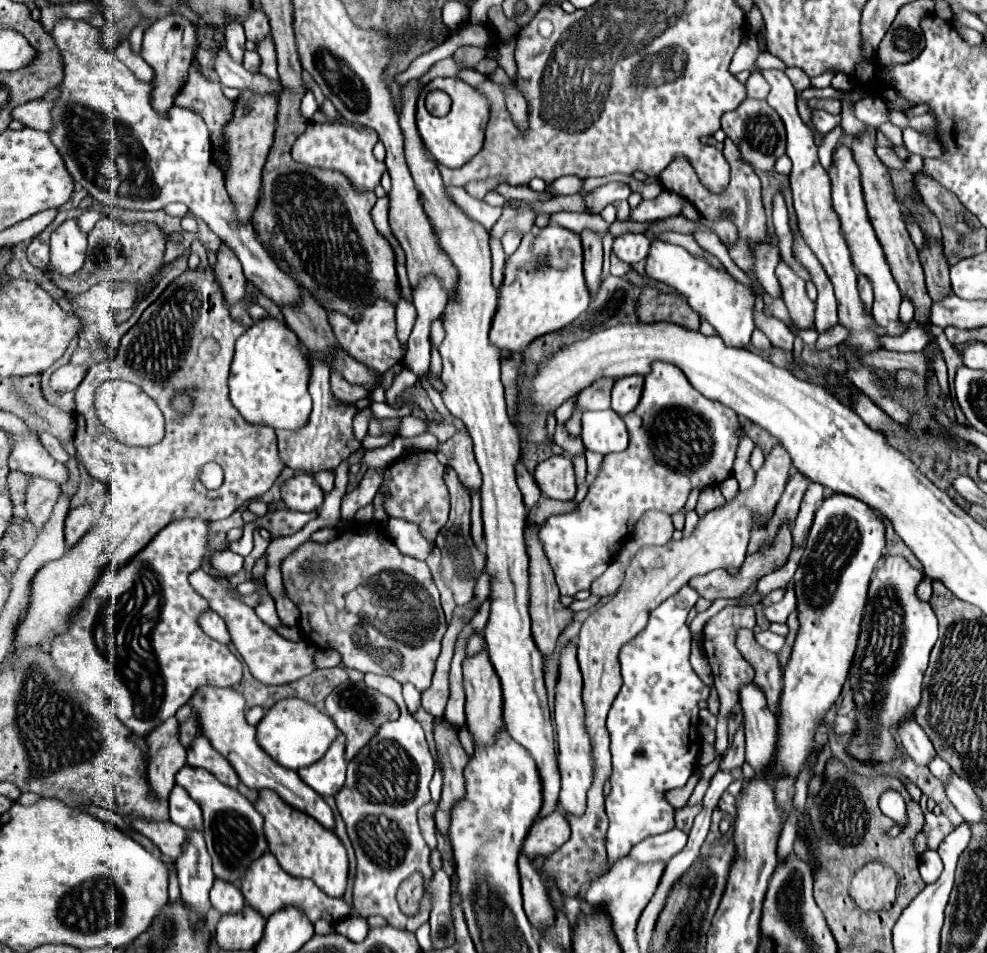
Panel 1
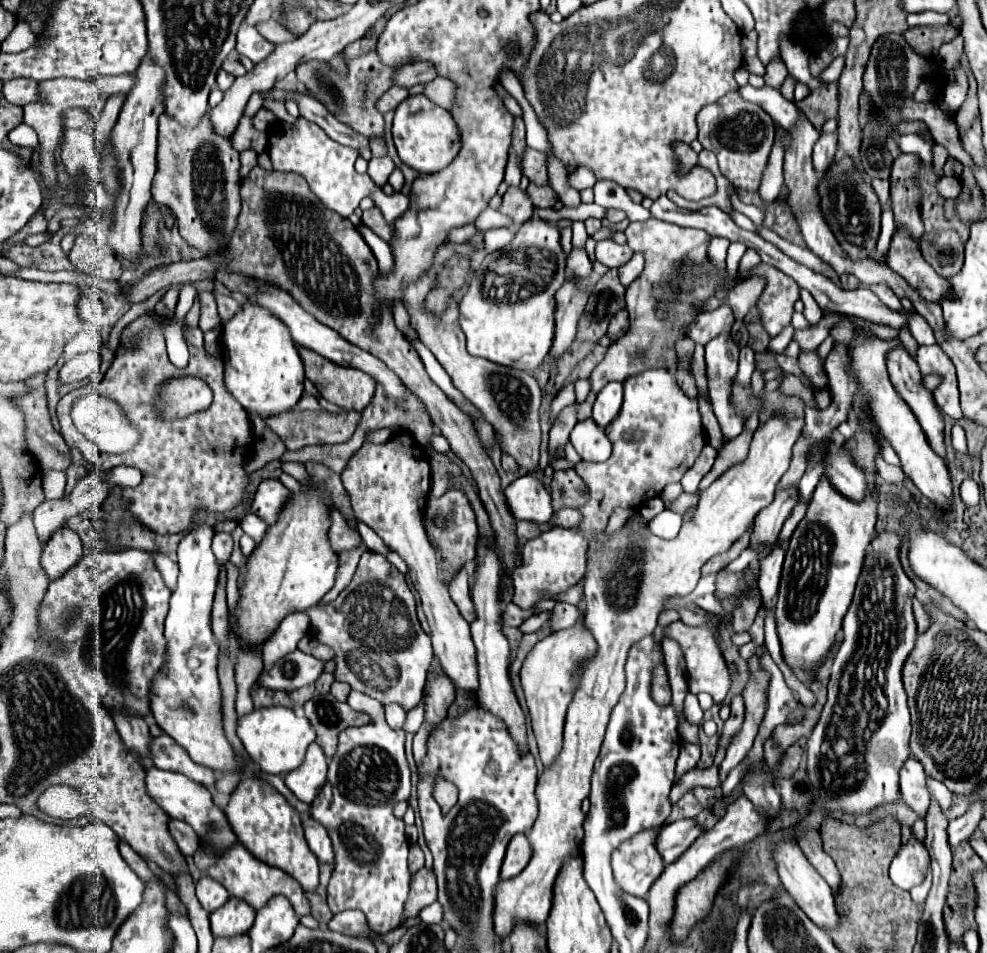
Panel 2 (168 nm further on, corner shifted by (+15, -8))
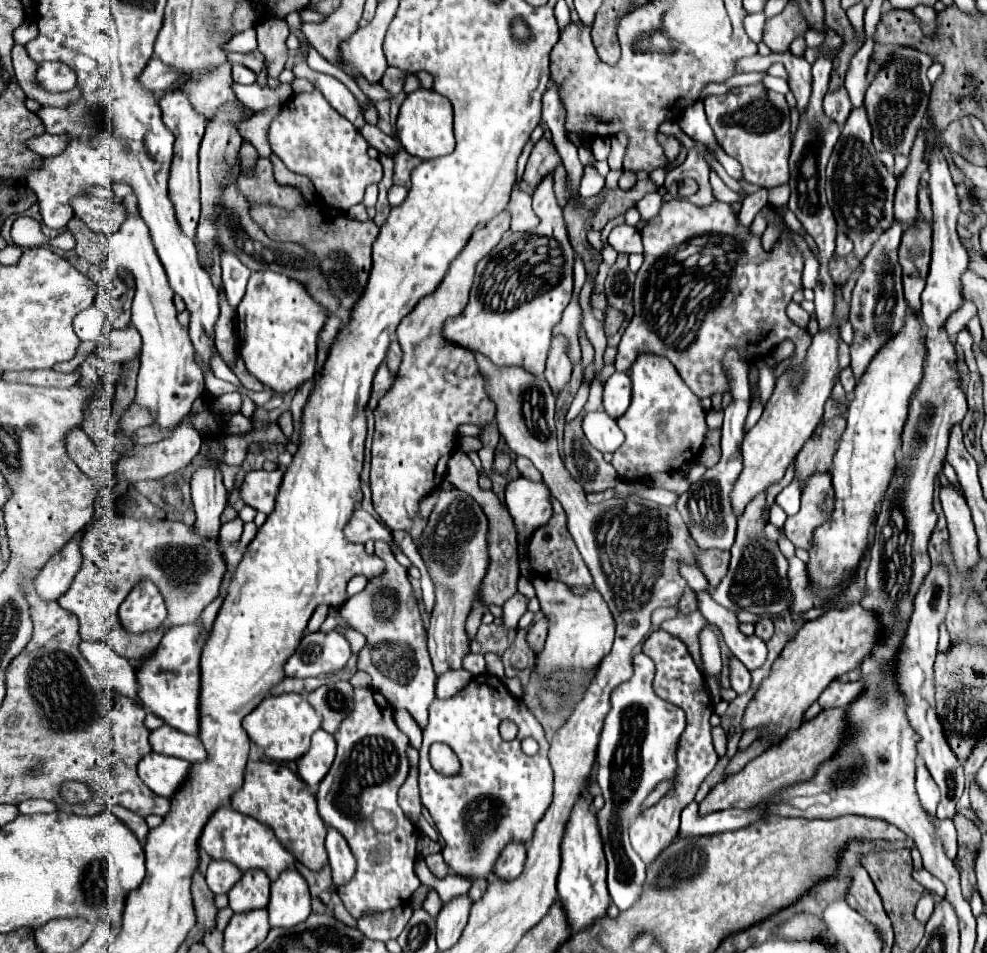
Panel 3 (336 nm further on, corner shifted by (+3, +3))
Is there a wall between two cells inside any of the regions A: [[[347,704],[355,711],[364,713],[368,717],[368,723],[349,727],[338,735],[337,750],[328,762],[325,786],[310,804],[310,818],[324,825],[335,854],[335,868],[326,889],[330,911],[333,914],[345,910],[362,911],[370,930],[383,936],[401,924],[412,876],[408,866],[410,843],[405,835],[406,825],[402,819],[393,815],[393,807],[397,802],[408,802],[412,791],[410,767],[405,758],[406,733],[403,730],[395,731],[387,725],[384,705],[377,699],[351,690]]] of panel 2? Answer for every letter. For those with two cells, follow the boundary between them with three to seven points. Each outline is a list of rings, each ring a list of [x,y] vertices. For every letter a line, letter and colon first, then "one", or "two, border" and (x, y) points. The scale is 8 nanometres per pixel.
A: one

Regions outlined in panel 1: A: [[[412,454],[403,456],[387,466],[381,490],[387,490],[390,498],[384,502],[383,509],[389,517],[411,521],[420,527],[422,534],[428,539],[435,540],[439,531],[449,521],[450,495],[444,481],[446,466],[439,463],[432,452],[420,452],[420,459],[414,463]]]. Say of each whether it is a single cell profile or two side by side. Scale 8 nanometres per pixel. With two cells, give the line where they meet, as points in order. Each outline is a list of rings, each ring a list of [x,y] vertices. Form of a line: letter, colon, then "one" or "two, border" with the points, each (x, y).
A: one

